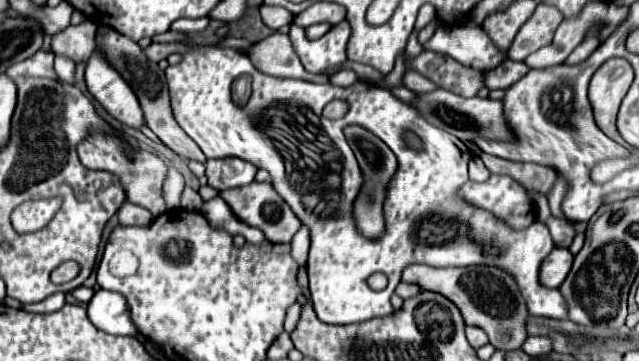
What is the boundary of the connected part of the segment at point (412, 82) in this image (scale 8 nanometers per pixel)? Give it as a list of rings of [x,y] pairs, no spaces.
[[[406,72],[404,74],[404,86],[406,88],[410,88],[412,92],[434,92],[434,90],[438,90],[438,86],[434,84],[434,82],[430,82],[430,80],[426,80],[424,76],[420,76],[418,72]]]

